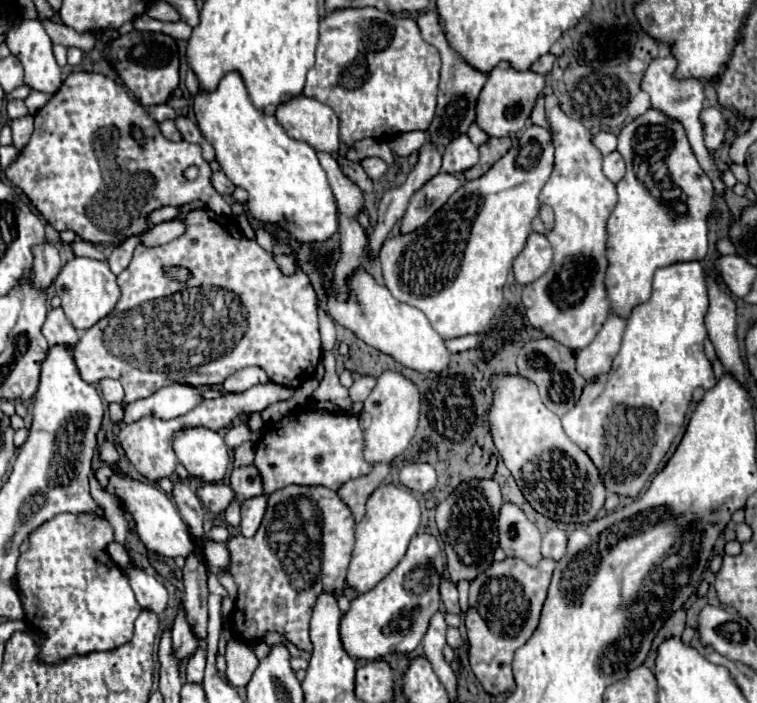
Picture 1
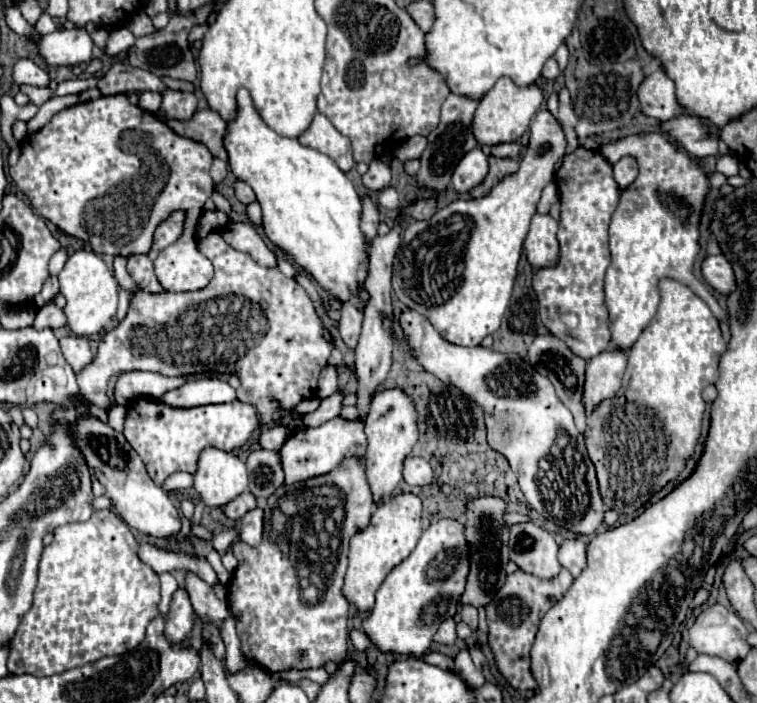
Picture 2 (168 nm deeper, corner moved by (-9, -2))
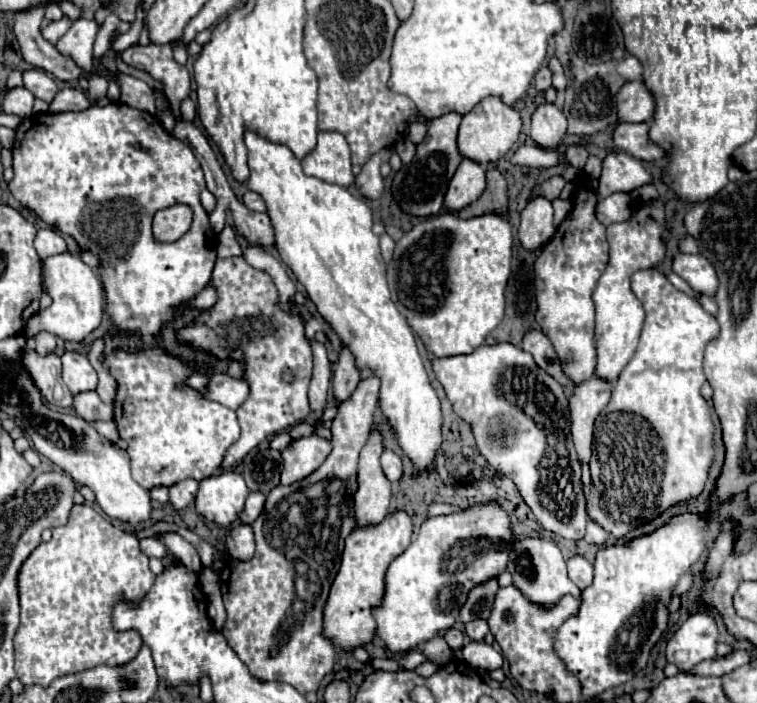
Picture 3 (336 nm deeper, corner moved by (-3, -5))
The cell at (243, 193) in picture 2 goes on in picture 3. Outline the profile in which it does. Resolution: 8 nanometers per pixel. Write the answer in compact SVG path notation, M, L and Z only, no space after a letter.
M247 190L247 192L243 194L241 202L243 202L243 204L249 208L249 210L253 210L253 212L265 212L265 202L261 200L261 196L259 196L257 192Z

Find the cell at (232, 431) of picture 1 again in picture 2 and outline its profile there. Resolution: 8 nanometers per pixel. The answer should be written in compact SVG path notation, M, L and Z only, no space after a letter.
M281 423L273 425L273 427L263 427L261 429L261 437L259 437L259 445L263 449L275 449L275 451L279 451L283 447L283 443L287 441L289 433L291 431L287 427L283 427Z

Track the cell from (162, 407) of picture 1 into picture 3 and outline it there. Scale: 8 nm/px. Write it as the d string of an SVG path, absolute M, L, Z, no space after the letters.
M213 374L209 378L209 384L207 384L207 390L203 392L203 396L207 400L213 400L213 402L219 402L231 410L237 410L243 400L247 398L249 394L249 388L247 388L247 382L245 380L235 380L227 374Z

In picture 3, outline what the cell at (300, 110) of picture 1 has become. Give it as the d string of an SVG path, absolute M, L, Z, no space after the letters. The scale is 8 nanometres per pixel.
M319 132L317 146L301 158L303 170L309 176L317 176L325 182L347 188L353 182L349 146L339 132Z

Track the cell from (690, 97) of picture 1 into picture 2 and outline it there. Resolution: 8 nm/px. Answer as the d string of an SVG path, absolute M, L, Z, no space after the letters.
M657 69L643 79L637 89L637 99L641 113L659 121L673 119L685 113L675 99L675 83L665 75L663 69Z

